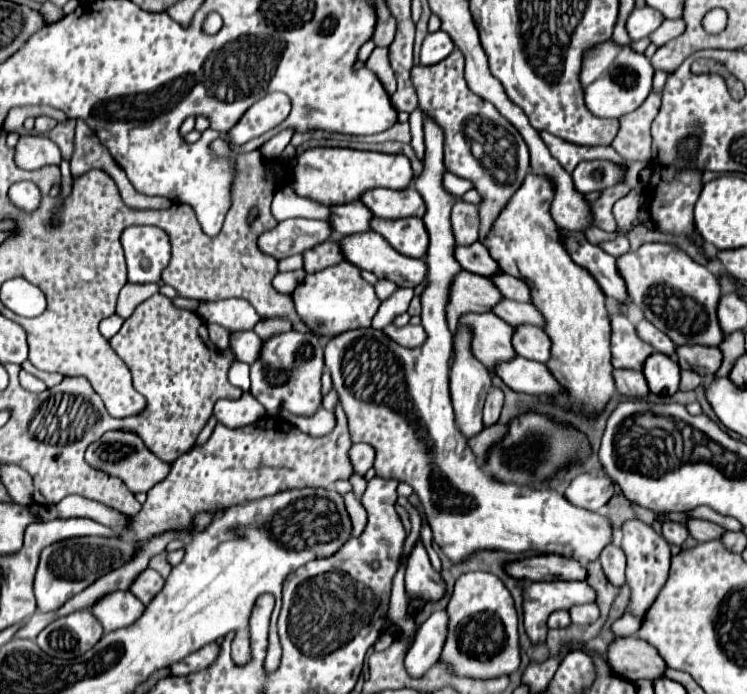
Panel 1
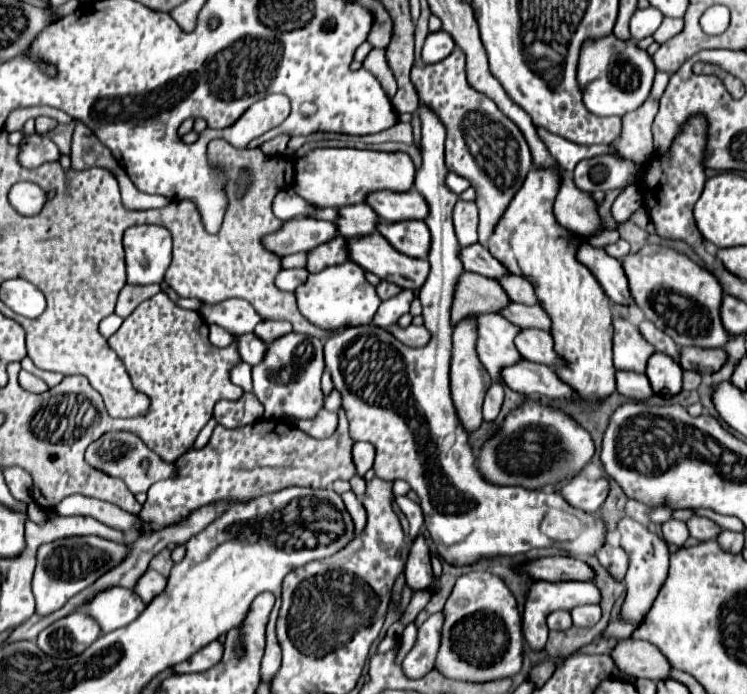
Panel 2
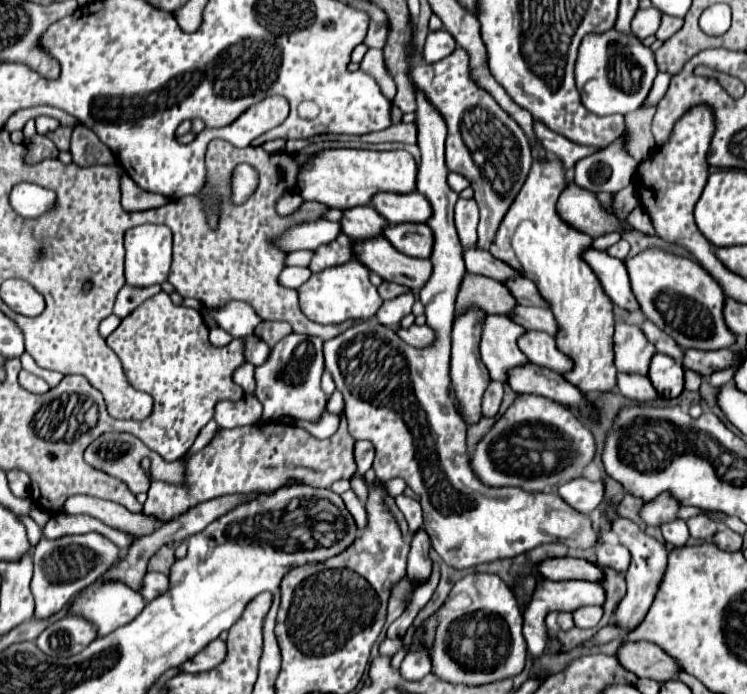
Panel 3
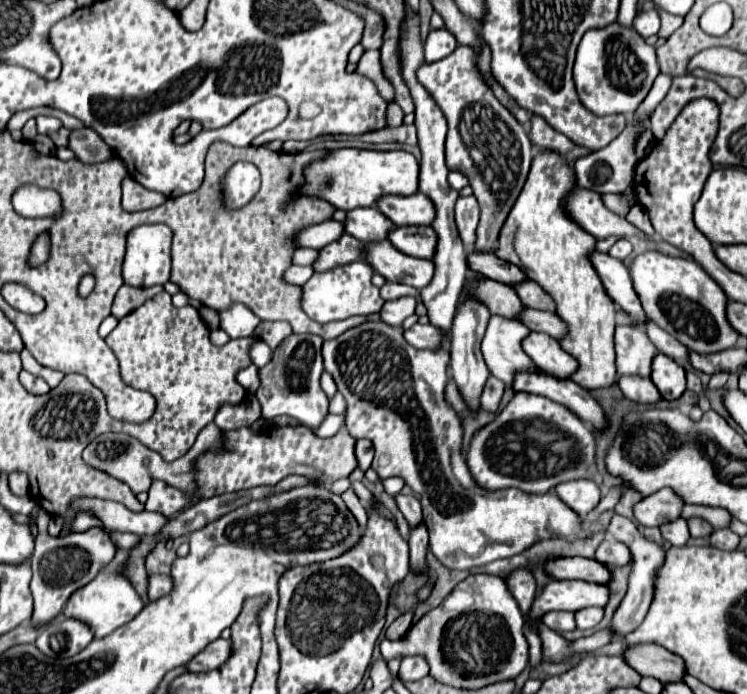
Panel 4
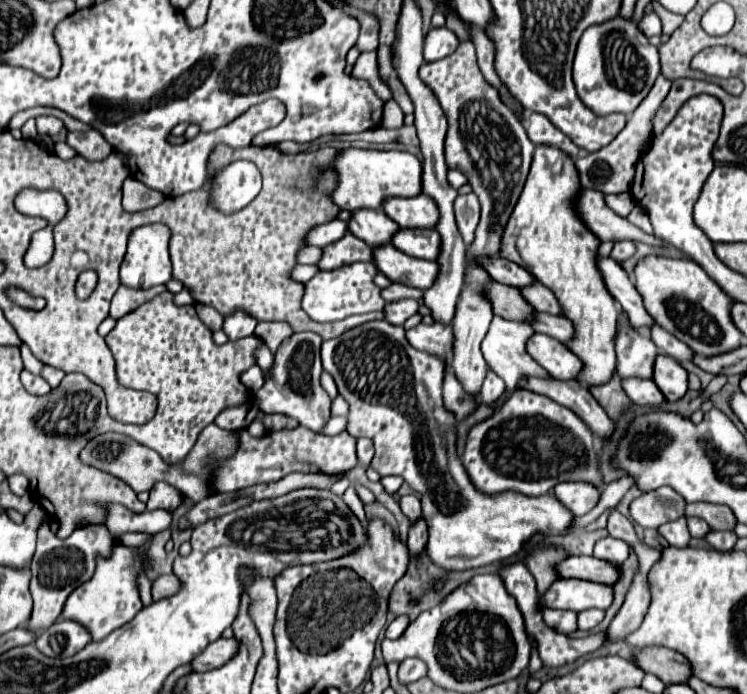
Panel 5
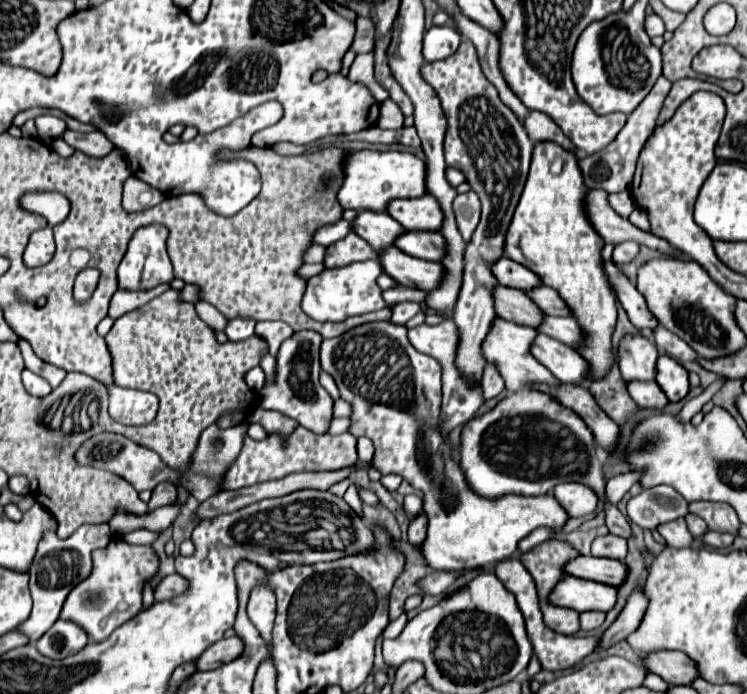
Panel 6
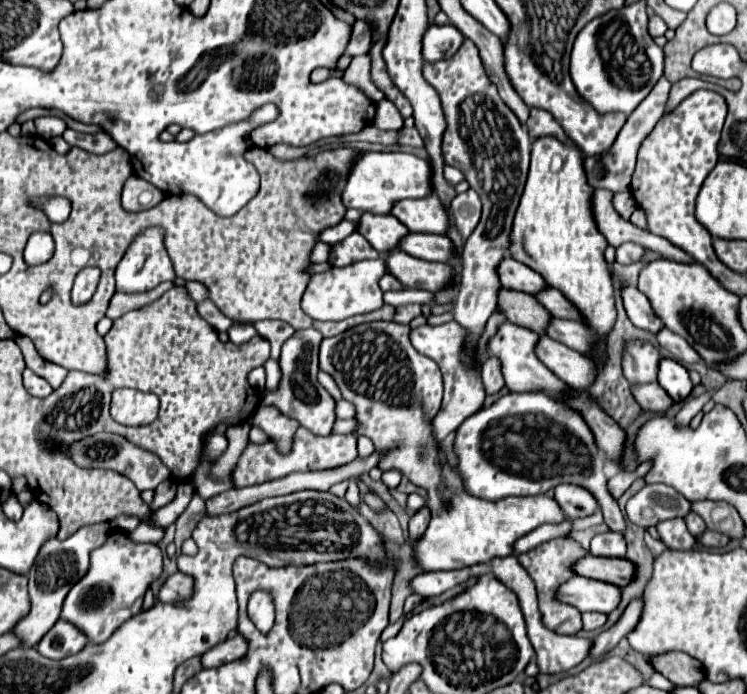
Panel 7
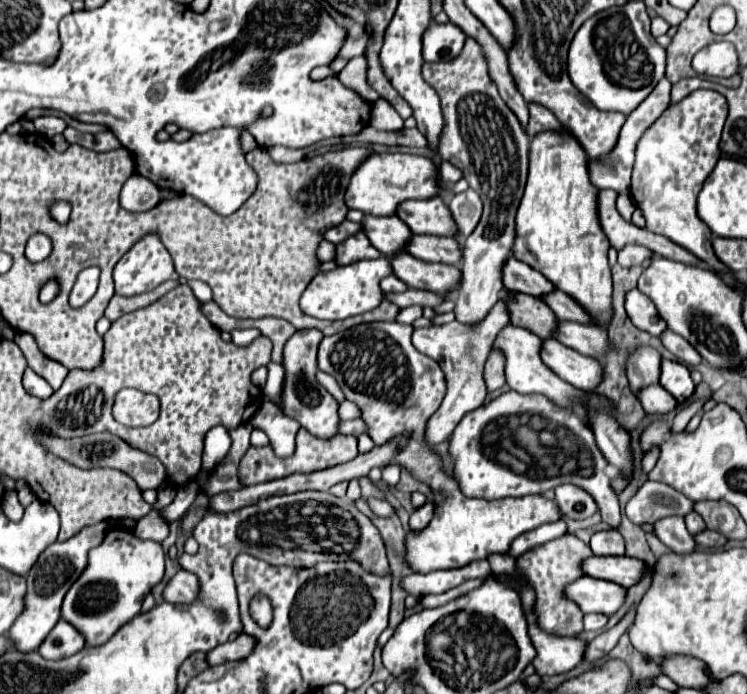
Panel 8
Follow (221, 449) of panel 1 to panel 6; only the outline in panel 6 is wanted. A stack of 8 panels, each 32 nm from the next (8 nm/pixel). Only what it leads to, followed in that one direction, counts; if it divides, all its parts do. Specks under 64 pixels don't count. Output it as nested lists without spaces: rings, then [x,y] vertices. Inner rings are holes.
[[[298,426],[294,430],[294,434],[288,438],[286,448],[280,446],[280,438],[278,436],[268,436],[262,442],[254,442],[252,438],[244,440],[244,448],[238,456],[238,460],[230,466],[230,470],[226,472],[226,480],[224,480],[224,488],[228,490],[238,490],[244,486],[252,486],[258,482],[268,482],[268,480],[278,480],[284,478],[286,474],[292,472],[318,472],[318,470],[338,470],[344,466],[350,466],[358,460],[356,454],[356,438],[352,434],[314,434],[302,426]],[[162,482],[152,490],[152,498],[148,502],[148,508],[156,510],[156,508],[172,504],[172,502],[176,502],[176,486],[170,482]]]

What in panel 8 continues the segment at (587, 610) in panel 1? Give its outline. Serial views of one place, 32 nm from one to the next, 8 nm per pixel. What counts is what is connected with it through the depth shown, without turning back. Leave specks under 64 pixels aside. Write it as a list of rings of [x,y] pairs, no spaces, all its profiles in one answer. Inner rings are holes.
[[[586,614],[584,616],[584,630],[602,630],[608,618],[604,614]]]

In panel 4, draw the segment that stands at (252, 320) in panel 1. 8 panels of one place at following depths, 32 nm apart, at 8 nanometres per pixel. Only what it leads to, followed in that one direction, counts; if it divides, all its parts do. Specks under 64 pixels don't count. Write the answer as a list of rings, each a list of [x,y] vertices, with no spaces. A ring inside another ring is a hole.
[[[232,306],[230,310],[220,314],[220,328],[230,338],[244,338],[252,336],[254,328],[258,326],[258,318],[246,306]]]

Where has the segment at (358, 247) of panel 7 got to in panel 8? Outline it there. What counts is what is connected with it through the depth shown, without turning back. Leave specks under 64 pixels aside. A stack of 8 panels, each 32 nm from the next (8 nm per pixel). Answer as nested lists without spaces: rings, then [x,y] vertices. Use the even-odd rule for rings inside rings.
[[[358,232],[350,238],[346,238],[344,242],[338,244],[338,256],[336,256],[336,262],[340,266],[346,266],[346,264],[352,264],[352,262],[358,262],[358,260],[364,260],[364,258],[380,258],[380,250],[376,250],[370,240],[366,238],[366,234]]]

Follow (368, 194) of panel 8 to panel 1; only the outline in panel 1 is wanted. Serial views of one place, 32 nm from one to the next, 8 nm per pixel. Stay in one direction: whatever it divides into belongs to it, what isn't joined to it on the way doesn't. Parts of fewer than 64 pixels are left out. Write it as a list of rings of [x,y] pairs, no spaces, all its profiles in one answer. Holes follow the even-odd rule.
[[[310,148],[290,162],[290,176],[290,184],[298,196],[310,198],[322,206],[338,206],[360,200],[360,196],[372,188],[406,190],[414,178],[414,170],[404,154],[364,152],[352,148]]]

